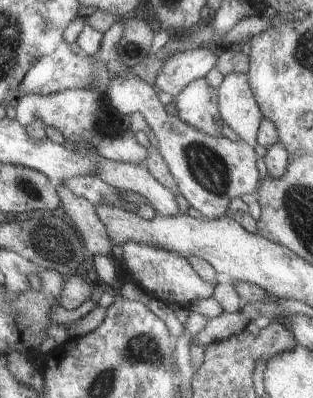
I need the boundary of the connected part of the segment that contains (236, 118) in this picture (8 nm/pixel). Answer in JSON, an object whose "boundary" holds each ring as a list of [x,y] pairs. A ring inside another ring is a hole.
{"boundary":[[[232,73],[224,76],[218,91],[220,116],[241,139],[255,147],[257,131],[265,117],[251,91],[248,73]]]}

